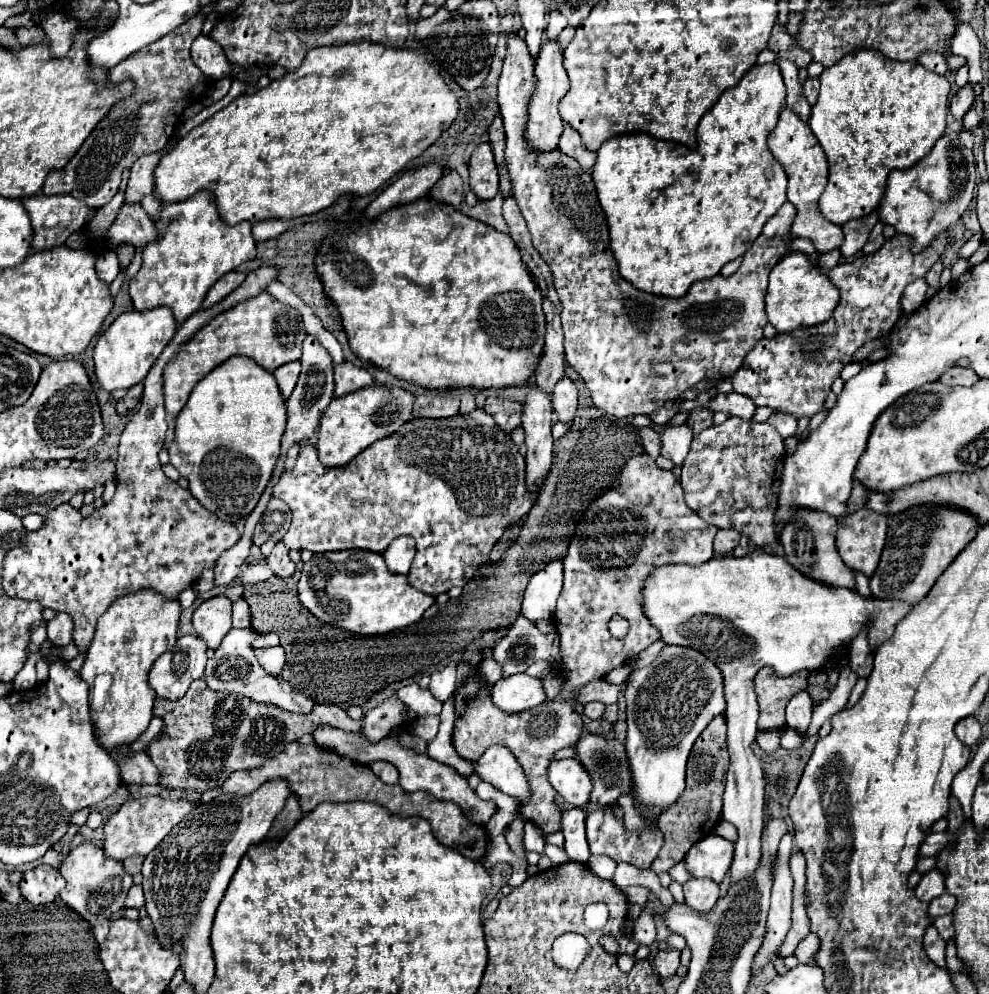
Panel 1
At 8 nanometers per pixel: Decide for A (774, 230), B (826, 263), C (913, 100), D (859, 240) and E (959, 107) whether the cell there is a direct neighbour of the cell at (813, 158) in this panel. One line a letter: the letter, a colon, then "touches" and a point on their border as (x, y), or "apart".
A: touches (795, 214)
B: touches (830, 250)
C: touches (827, 178)
D: touches (843, 237)
E: apart

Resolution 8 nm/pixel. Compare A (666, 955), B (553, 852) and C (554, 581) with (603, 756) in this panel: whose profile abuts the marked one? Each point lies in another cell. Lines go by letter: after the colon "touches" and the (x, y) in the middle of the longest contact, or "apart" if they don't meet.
A: apart
B: apart
C: apart

